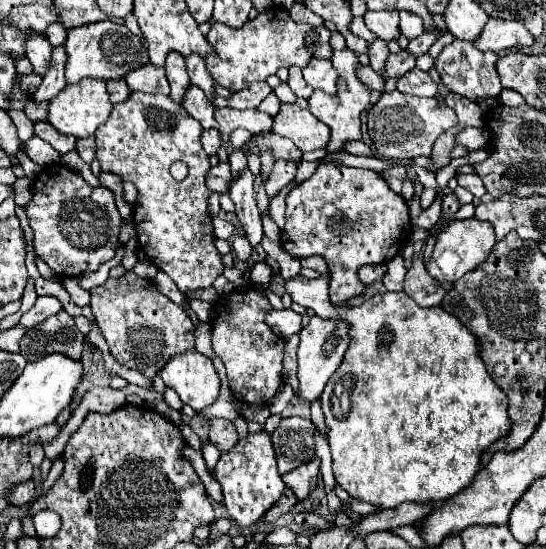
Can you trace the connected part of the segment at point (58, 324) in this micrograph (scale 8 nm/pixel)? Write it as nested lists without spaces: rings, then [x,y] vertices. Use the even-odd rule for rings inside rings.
[[[61,310],[47,318],[37,330],[29,330],[21,342],[21,354],[27,362],[35,362],[47,354],[65,354],[73,360],[81,358],[85,336],[75,326],[73,318]]]

